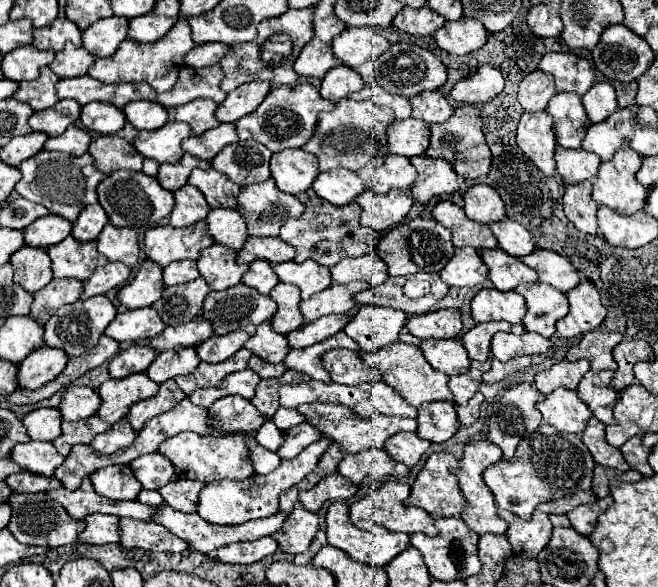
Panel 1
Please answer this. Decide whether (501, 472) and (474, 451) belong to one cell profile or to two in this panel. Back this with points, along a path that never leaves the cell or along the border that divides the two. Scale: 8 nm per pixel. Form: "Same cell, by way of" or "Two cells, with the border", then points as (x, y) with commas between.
Two cells, with the border (498, 509), (498, 506), (495, 504), (494, 494), (485, 484), (482, 475), (489, 466), (503, 459)

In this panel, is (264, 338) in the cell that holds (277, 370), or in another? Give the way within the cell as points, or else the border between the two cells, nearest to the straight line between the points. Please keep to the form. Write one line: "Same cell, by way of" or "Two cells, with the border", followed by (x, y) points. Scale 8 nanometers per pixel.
Two cells, with the border (252, 355), (259, 356), (259, 358), (262, 358), (263, 360), (265, 360), (265, 362), (270, 362), (271, 364), (283, 363)

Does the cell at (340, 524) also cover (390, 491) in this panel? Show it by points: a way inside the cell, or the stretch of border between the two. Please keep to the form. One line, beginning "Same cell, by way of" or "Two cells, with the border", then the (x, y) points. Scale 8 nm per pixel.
Two cells, with the border (350, 506), (350, 520), (361, 530), (367, 530), (367, 532), (375, 534), (377, 526), (384, 526), (391, 532), (410, 535)

